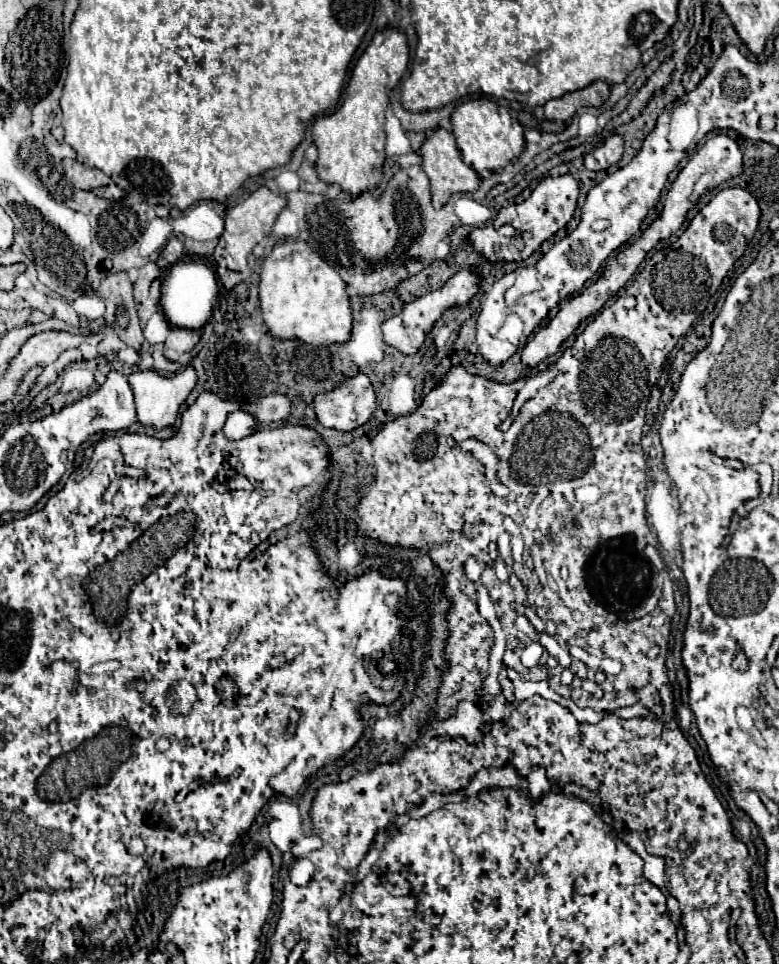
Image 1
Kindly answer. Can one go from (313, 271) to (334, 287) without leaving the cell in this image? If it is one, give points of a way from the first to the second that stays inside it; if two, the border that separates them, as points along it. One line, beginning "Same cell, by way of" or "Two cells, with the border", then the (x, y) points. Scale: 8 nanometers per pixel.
Same cell, by way of (326, 276)

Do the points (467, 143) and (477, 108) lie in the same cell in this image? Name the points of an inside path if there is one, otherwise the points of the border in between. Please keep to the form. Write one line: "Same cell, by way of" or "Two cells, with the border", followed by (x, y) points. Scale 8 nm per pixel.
Same cell, by way of (461, 130)

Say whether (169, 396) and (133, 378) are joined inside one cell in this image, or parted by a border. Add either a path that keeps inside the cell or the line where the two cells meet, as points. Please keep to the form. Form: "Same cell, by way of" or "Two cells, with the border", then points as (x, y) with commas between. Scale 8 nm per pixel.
Same cell, by way of (151, 385)

